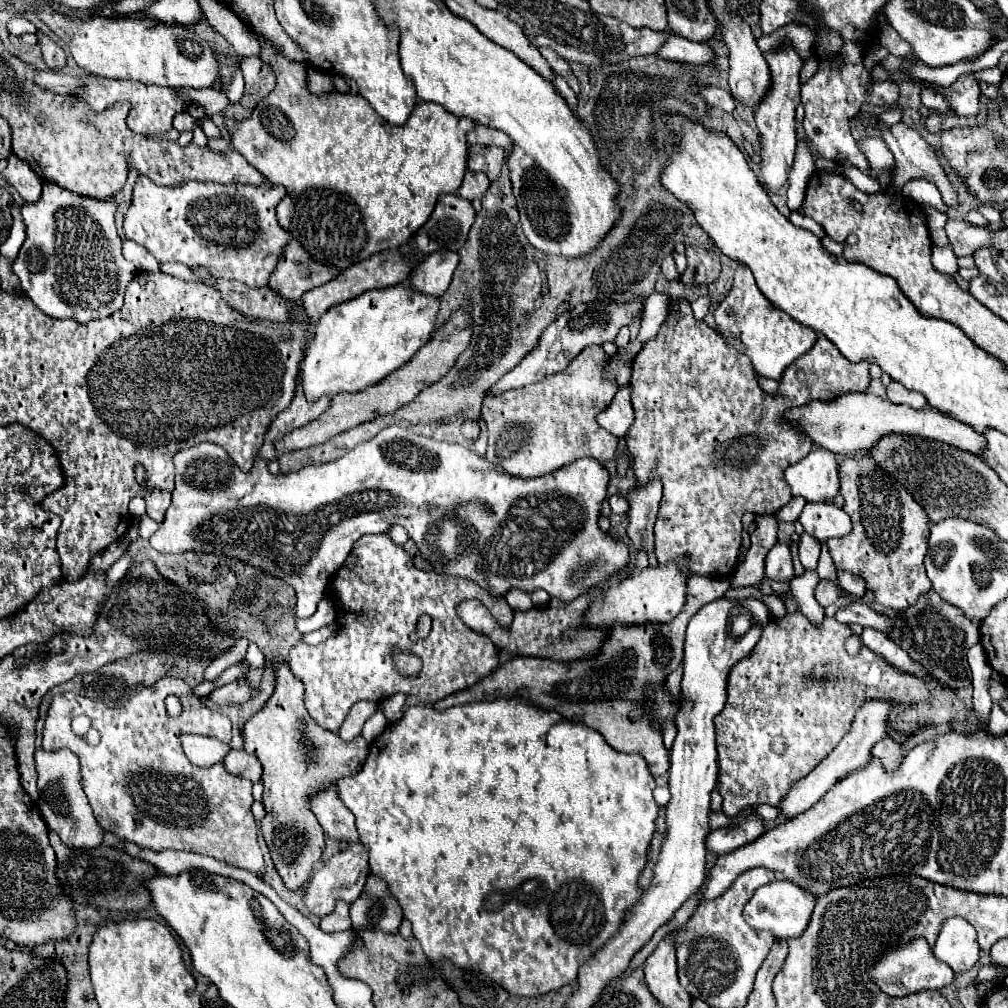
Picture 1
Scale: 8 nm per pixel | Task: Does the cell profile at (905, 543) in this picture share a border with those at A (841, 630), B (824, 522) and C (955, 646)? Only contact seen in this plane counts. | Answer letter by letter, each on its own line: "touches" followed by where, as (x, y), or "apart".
A: apart
B: touches (851, 526)
C: touches (915, 600)

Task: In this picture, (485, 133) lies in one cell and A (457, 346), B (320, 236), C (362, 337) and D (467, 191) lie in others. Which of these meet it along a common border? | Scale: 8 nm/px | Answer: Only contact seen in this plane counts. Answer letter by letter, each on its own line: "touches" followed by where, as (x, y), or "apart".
A: apart
B: touches (467, 134)
C: apart
D: apart

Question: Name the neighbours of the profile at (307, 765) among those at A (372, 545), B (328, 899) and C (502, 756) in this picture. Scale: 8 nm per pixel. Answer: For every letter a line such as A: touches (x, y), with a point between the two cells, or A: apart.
A: touches (303, 700)
B: touches (311, 875)
C: touches (359, 770)

